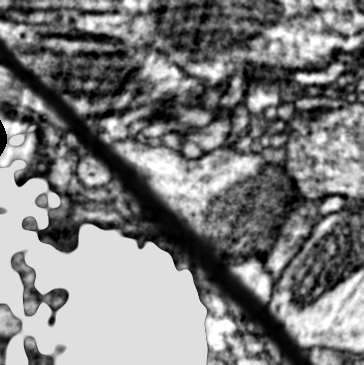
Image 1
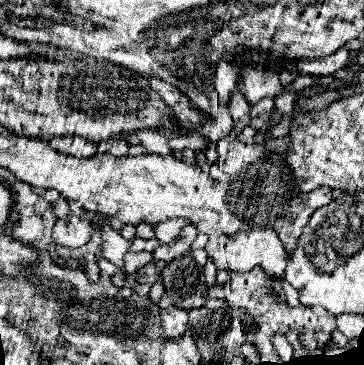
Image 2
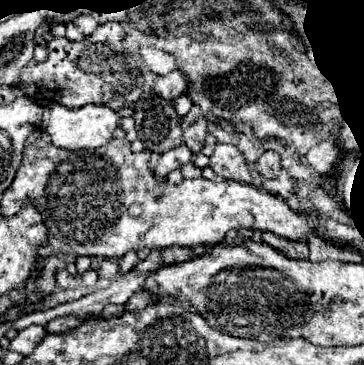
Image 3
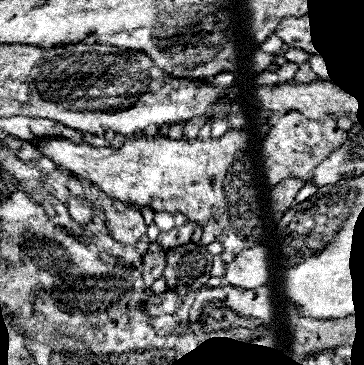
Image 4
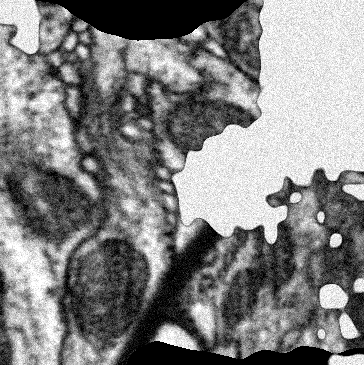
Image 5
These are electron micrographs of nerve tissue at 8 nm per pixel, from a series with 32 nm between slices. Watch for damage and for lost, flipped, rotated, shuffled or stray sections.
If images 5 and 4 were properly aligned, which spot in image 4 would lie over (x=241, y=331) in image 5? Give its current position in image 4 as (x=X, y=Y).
(x=7, y=250)

